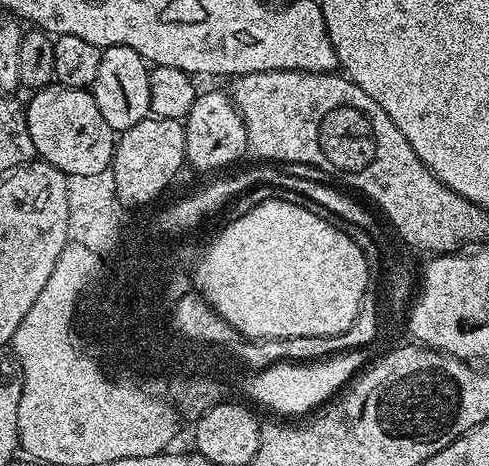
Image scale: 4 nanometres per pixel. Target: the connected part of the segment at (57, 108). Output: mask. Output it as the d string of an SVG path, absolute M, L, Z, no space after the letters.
M50 84L32 95L33 98L24 107L27 128L31 132L31 140L36 157L43 162L49 162L59 168L66 176L87 177L96 176L113 165L113 148L115 132L103 120L99 112L99 104L95 104L92 93L88 89L76 90L70 86Z

